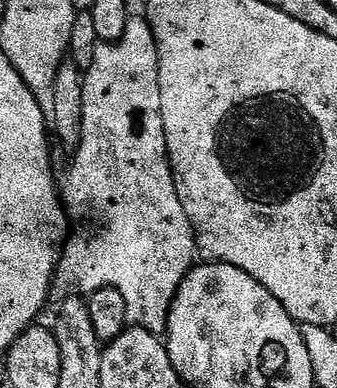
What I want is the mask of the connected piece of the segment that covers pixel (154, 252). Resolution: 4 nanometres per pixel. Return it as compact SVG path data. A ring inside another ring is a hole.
M133 17L125 25L125 33L116 43L99 41L96 45L96 57L92 67L83 76L83 139L74 152L75 164L67 175L67 184L61 187L61 198L67 208L69 220L69 234L63 245L63 254L59 260L58 274L63 275L67 283L76 287L78 294L89 297L102 287L116 287L121 297L127 299L128 324L151 331L162 336L167 330L167 318L171 312L173 301L177 297L177 289L181 281L191 272L197 263L197 248L195 245L195 230L191 228L189 217L181 205L181 197L177 193L175 174L171 172L171 162L167 159L167 146L165 145L165 129L161 121L161 85L159 84L159 54L157 41L153 37L153 29L146 18Z

